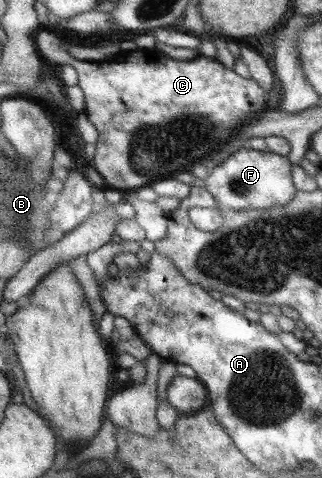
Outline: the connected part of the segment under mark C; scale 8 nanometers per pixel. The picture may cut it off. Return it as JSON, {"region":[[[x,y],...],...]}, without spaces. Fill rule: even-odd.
{"region":[[[41,27],[34,34],[34,44],[50,63],[68,64],[76,69],[76,84],[84,92],[82,112],[98,132],[92,166],[104,180],[105,187],[120,191],[146,187],[168,174],[182,170],[196,161],[206,161],[212,150],[232,137],[242,124],[267,108],[271,102],[262,87],[252,78],[238,76],[224,68],[216,58],[198,55],[192,60],[174,60],[158,50],[130,50],[115,53],[111,58],[83,61],[68,57],[51,28]]]}

